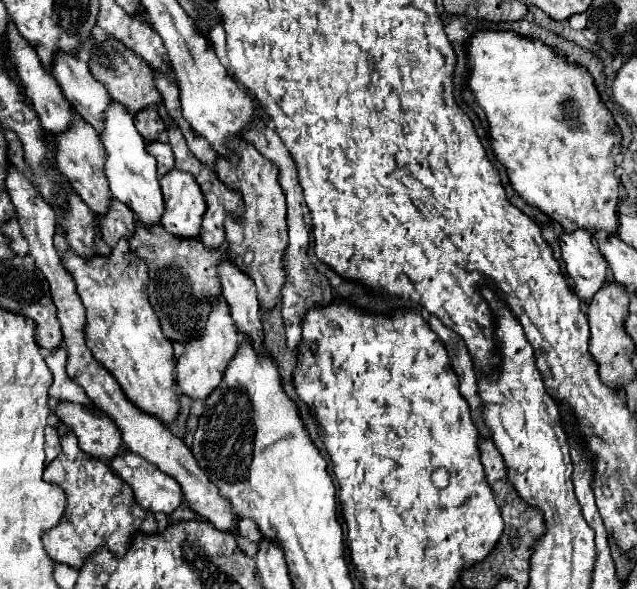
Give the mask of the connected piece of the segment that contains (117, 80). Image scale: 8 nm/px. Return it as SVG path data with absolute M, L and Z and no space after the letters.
M107 39L107 41L103 43L103 49L107 51L107 55L111 55L115 69L113 69L113 71L105 71L105 69L97 67L95 63L89 63L89 69L91 69L93 77L95 77L97 81L101 81L101 83L109 89L109 93L111 93L111 97L113 97L115 101L123 103L123 105L129 109L129 113L133 113L133 115L139 113L141 109L149 107L149 105L159 105L159 103L161 103L161 93L159 93L157 87L153 85L151 69L145 65L145 61L141 61L141 57L137 57L137 53L133 53L129 47L121 45L121 41L117 41L117 39Z

